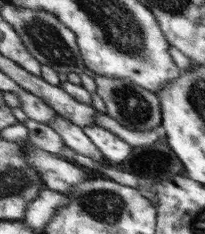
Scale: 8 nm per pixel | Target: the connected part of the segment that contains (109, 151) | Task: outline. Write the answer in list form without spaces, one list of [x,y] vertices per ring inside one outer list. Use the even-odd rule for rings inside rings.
[[[97,124],[84,127],[84,129],[94,140],[94,143],[103,151],[104,156],[110,159],[111,163],[112,161],[122,163],[134,153],[134,147],[130,143],[126,143],[127,140],[122,139],[117,133],[105,127]]]

